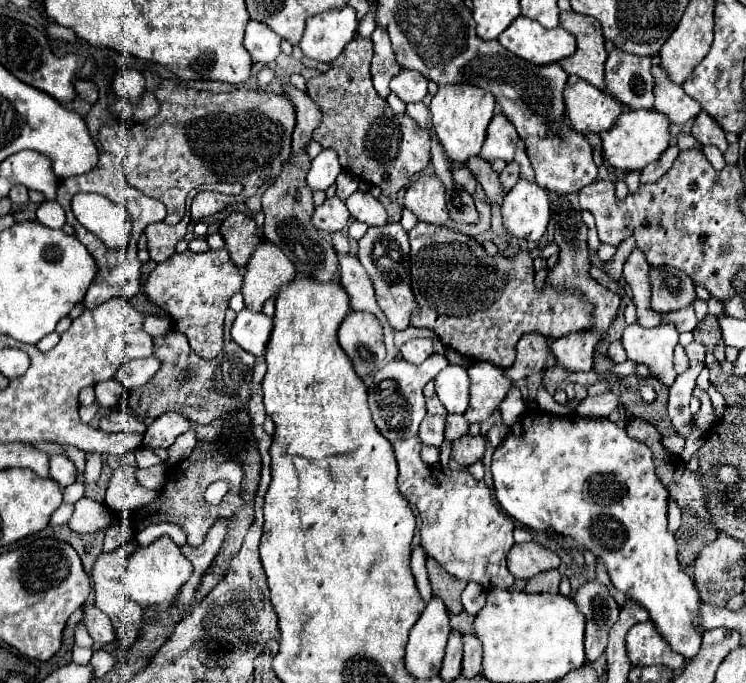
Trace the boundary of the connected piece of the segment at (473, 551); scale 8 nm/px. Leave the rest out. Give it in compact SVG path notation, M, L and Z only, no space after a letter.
M416 437L394 443L400 471L398 487L402 495L420 511L420 545L456 579L466 583L474 581L486 589L508 589L514 583L514 575L506 567L506 555L514 545L514 521L496 505L488 485L472 479L466 469L450 471L450 475L442 473L438 479L430 481L430 467L420 461L420 447L422 443Z

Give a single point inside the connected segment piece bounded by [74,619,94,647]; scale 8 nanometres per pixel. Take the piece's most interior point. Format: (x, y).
(82, 639)

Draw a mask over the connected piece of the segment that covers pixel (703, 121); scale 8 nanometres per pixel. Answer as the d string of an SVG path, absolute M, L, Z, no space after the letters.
M702 111L698 117L696 117L696 123L692 127L692 137L704 147L704 145L714 145L718 147L722 153L726 153L728 149L728 141L724 137L724 131L722 127L706 113Z

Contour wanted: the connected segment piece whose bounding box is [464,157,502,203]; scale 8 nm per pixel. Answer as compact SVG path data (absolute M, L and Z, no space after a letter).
M472 157L464 165L474 173L474 177L482 185L488 201L490 203L500 203L502 201L502 187L500 187L500 181L498 181L498 173L492 171L490 163L484 161L482 157Z

